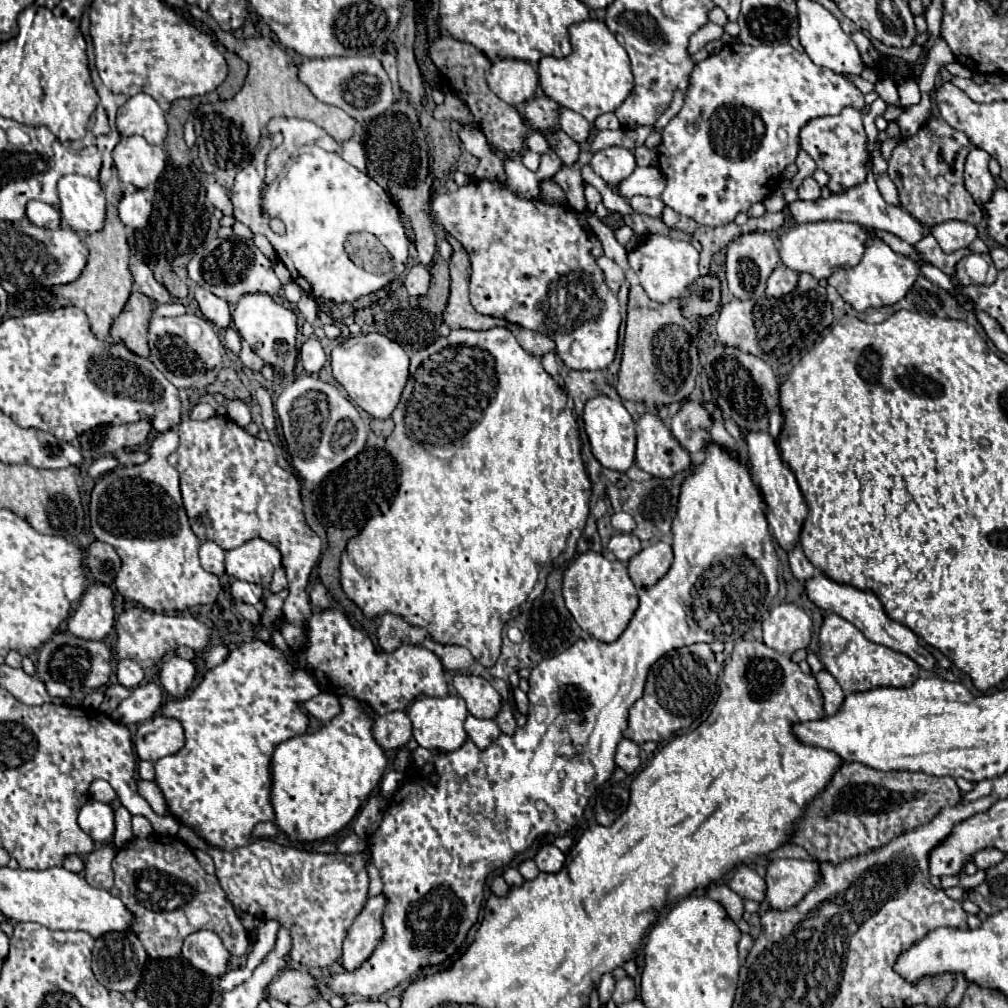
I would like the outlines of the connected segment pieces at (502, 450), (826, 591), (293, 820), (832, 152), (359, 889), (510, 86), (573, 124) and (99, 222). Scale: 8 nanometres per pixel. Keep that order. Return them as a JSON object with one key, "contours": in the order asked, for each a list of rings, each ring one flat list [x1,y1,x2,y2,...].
{"contours":[[[495,327,489,331,471,331,471,329,455,329,447,337,439,337,427,349,419,349,411,355,411,375,403,389,401,401,393,411,391,419,395,421,393,433,385,439,385,449,393,455,399,465,399,491,387,513,379,517,371,517,363,531,349,539,347,549,341,555,341,587,345,595,363,611,365,617,379,617,383,613,393,613,411,621,411,625,419,625,429,631,431,639,441,645,461,645,473,653,473,657,483,667,493,667,501,653,501,631,509,619,515,619,523,611,527,611,533,601,543,593,547,577,551,569,561,561,567,563,575,555,577,539,585,529,587,513,589,513,589,497,591,497,591,481,585,473,579,439,577,439,577,423,569,405,567,395,559,389,551,375,545,373,541,361,529,355,513,333,505,327]],[[817,573,813,579,809,579,809,581,805,583,805,591,807,591,809,599,811,599,817,607,821,607,821,609,825,609,825,611,833,611,833,613,841,615,843,619,851,621,869,641,879,643,879,645,885,645,885,647,889,647,889,649,895,649,895,651,899,651,899,653,911,657,911,659,913,659,921,669,925,669,925,671,935,671,935,669,937,669,935,657,933,657,923,645,919,645,919,637,917,637,907,625,903,625,903,623,899,623,899,621,893,621,893,619,885,613,883,603,879,601,879,597,877,597,875,593,871,593,871,591,861,591,861,589,855,589,855,587,851,587,851,585,835,583,835,581,831,581,829,577,825,577,823,573]],[[339,697,343,711,331,719,321,731,305,733,281,743,271,761,271,805,275,811,275,825,293,843,313,843,339,833,367,801,371,791,381,783,387,767,383,749,371,735,373,721,365,715,361,703,353,697]],[[843,109,837,117,815,117,815,121,807,121,799,131,799,145,805,149,815,161,817,169,829,175,827,189,831,193,845,193,855,185,863,185,867,179,867,161,871,157,867,149,867,135,863,129,863,119,857,109]],[[257,839,245,847,233,851,209,849,211,857,215,859,217,879,221,887,227,891,227,899,239,913,251,913,257,919,277,919,281,927,285,927,291,935,291,951,289,957,305,967,329,967,339,961,341,945,347,937,347,929,351,921,359,915,359,909,367,903,369,897,369,875,367,863,371,859,365,853,343,855,343,853,317,853,297,847,283,847,269,839]],[[499,59,487,75,489,89,505,103,519,107,535,97,537,71,519,59]],[[559,107,559,127,577,143,587,141,591,133,591,123,585,117,579,117,579,113,565,107]],[[77,174,59,179,61,219,79,233,95,233,105,225,105,197,97,180]]]}

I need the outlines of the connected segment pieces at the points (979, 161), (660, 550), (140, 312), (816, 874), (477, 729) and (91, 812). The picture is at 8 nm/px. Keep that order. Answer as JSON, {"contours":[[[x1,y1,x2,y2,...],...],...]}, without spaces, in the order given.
{"contours":[[[973,147,965,159,965,187,979,205,989,201,995,189,993,175,989,173,989,159,989,153,979,147]],[[659,541,631,557,629,577,637,587,651,587,669,571,671,563,673,563,671,545]],[[133,291,121,315,113,321,111,337,117,343,125,343,133,353,149,357,147,325,153,313,151,299,139,291]],[[777,859,771,861,767,867,767,897,765,901,769,903,771,909,785,911,793,905,797,905,821,879,821,865,817,861,807,861,807,859]],[[473,715,467,717,465,731,477,749,487,749,487,745,491,745,501,735,501,729,493,719,477,719]],[[91,799,81,811,79,811,79,827,95,841,111,841,115,833,115,821,113,821,113,809,107,803]]]}

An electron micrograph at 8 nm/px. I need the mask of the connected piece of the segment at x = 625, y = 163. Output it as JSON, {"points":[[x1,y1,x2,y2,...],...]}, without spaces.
{"points":[[609,147,597,151,591,157,589,165,609,187,617,187,623,179,627,179,633,173,635,157,629,149]]}

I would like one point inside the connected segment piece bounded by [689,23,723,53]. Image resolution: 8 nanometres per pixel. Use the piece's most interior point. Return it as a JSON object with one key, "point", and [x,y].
{"point":[710,32]}

